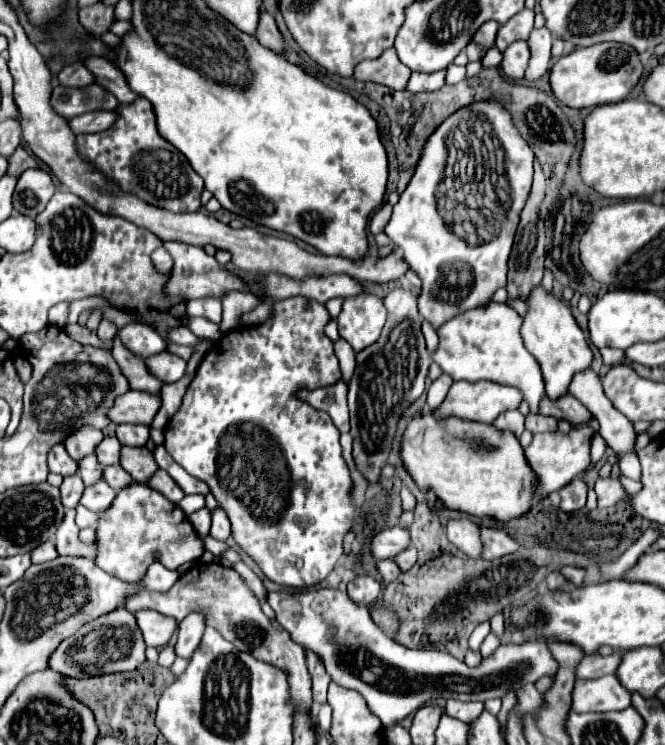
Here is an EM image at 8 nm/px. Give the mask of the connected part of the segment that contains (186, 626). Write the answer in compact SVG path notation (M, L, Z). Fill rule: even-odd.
M200 613L188 615L180 623L180 629L178 629L178 641L174 645L176 655L182 657L182 659L190 659L192 653L196 651L196 647L200 645L200 639L204 635L204 629L206 629L204 617Z

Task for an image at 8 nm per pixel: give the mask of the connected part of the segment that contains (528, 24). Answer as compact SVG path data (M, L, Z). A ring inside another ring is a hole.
M524 9L520 11L518 15L514 15L506 25L500 27L498 31L498 37L496 37L496 47L500 53L506 51L506 47L510 43L514 43L516 39L526 39L532 31L532 25L534 25L534 11L530 9Z

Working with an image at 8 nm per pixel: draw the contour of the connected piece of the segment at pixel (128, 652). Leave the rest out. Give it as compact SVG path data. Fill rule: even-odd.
M116 609L92 623L86 623L76 631L72 637L64 639L60 647L52 653L48 667L64 677L88 679L92 675L108 675L108 673L122 673L134 671L146 661L146 643L140 635L140 627L136 627L136 617L126 609Z

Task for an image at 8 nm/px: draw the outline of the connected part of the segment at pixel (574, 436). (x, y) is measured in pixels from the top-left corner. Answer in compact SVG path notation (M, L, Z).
M592 425L588 427L572 427L570 433L562 433L560 429L550 433L534 435L534 441L530 447L524 449L524 455L528 463L532 465L536 477L538 477L538 489L536 491L560 491L564 485L568 485L574 477L588 471L592 459L590 459L590 445L596 429Z

